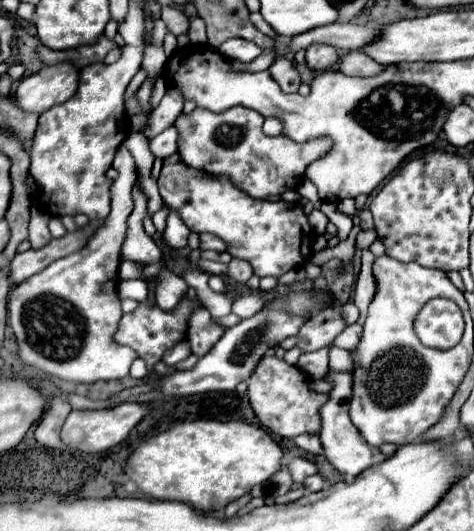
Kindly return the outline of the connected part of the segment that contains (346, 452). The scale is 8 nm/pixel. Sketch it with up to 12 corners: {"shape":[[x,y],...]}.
{"shape":[[328,371],[320,407],[326,459],[346,477],[382,463],[348,417],[352,375]]}

